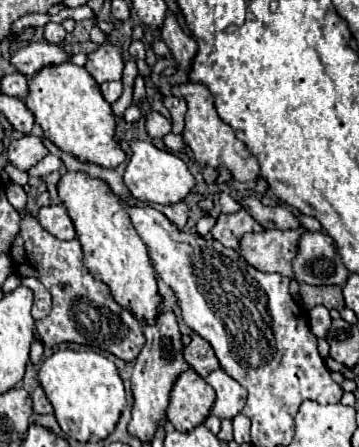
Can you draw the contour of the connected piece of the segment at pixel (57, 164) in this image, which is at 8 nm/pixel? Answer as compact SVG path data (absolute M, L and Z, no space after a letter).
M48 154L36 166L32 166L28 170L28 174L30 176L46 176L46 174L50 174L54 170L60 170L60 168L62 168L62 158L60 156L54 156L54 154Z

